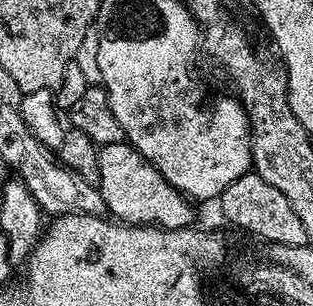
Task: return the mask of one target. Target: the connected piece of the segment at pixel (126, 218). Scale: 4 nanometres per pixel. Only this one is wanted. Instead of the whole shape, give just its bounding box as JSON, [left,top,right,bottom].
[99,142,194,229]

